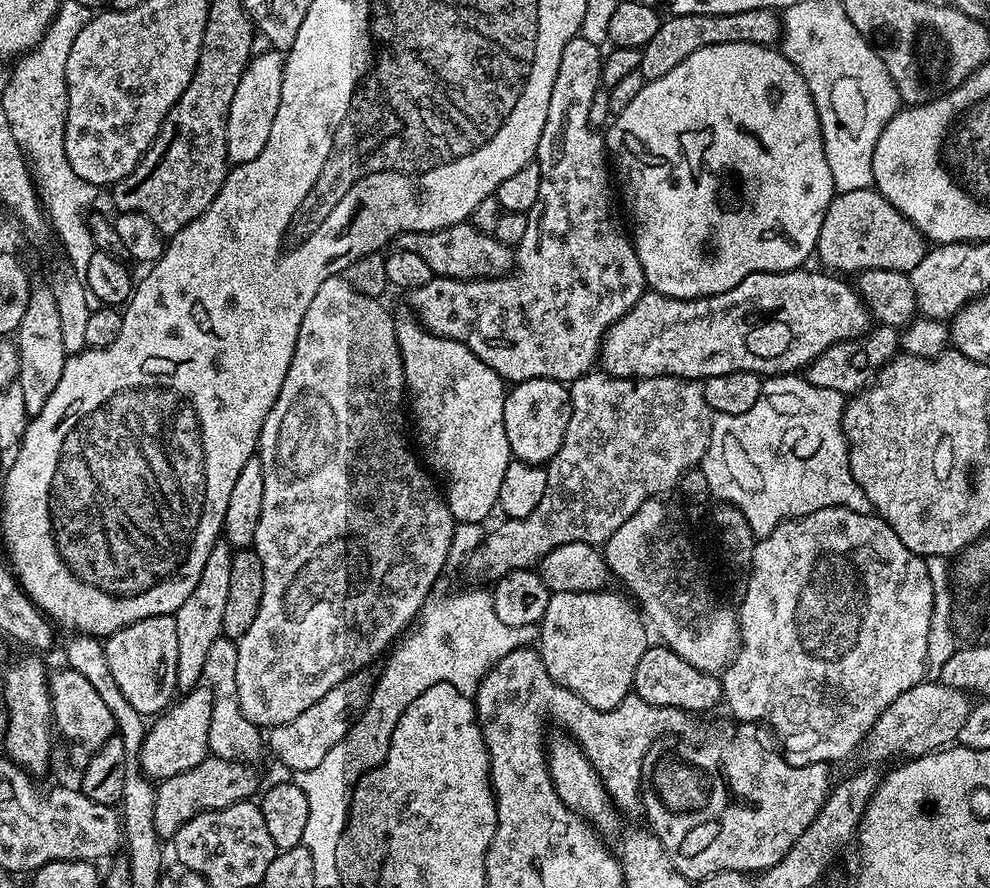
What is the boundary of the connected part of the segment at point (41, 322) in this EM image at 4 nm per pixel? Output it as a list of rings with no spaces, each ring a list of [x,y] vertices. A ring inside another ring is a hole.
[[[33,287],[28,294],[26,314],[14,333],[14,343],[20,355],[18,389],[25,402],[29,417],[34,417],[46,406],[46,398],[54,394],[58,382],[62,382],[62,370],[66,366],[70,353],[62,346],[62,325],[58,318],[58,302],[54,302],[51,287]]]

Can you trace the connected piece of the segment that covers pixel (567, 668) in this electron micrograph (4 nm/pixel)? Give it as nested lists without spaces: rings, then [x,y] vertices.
[[[601,590],[599,592],[553,592],[549,595],[548,601],[546,602],[546,614],[542,614],[538,625],[538,651],[542,662],[546,666],[546,674],[550,674],[550,678],[554,678],[554,682],[558,682],[558,686],[562,686],[566,690],[578,694],[578,698],[582,698],[582,702],[586,702],[598,710],[617,708],[623,700],[628,699],[632,692],[634,669],[638,667],[638,662],[642,659],[644,651],[650,647],[650,640],[648,640],[649,629],[646,627],[646,620],[642,615],[641,609],[637,607],[623,591],[620,591],[621,593],[612,591],[613,590]]]

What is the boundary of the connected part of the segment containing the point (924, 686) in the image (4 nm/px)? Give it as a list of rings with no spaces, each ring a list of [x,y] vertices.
[[[925,680],[906,690],[906,694],[894,698],[894,702],[882,710],[882,718],[874,722],[870,734],[864,739],[862,753],[868,759],[865,761],[869,765],[880,766],[883,760],[915,758],[951,745],[959,737],[962,725],[969,717],[971,705],[967,693],[946,687],[936,680]]]

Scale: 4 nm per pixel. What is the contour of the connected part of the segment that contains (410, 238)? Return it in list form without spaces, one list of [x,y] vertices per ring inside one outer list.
[[[472,223],[455,224],[433,232],[404,232],[396,237],[395,247],[418,254],[430,266],[433,276],[455,280],[478,280],[490,276],[506,276],[514,268],[514,252],[491,232],[478,230]]]

